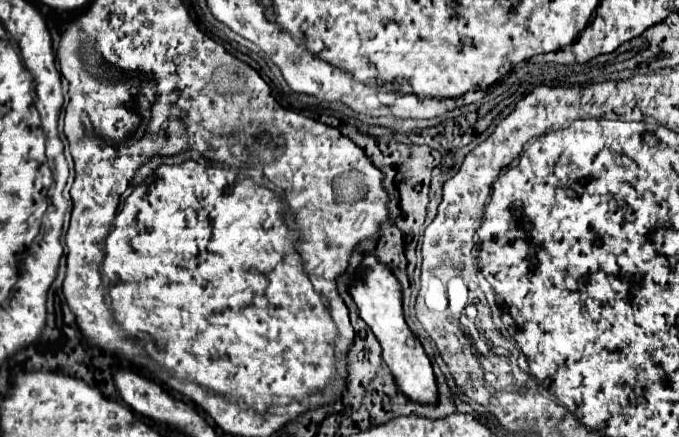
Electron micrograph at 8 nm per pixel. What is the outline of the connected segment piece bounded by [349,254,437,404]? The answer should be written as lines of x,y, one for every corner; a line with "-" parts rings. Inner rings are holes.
371,254
363,256
363,262
355,274
355,284
349,288
349,294
359,308
359,316
365,320
365,324
373,330
375,338
379,340
383,348
383,360
391,368
403,394
419,404
437,404
437,384
431,362
421,342
415,338
415,334
409,330
403,318
401,284
391,272
391,268

